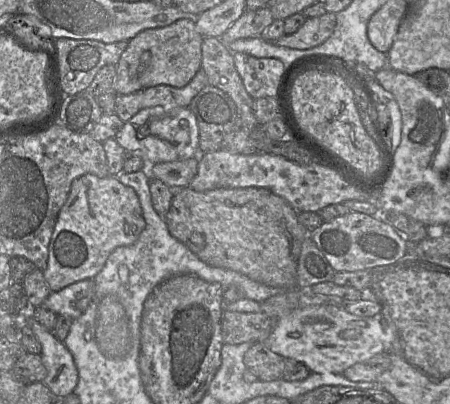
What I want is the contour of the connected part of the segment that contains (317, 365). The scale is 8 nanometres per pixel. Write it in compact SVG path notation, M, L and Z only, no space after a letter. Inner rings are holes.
M311 305L297 308L281 317L264 344L283 358L294 359L305 364L310 372L342 374L348 367L385 352L385 331L380 313L365 317L349 313L338 305Z

